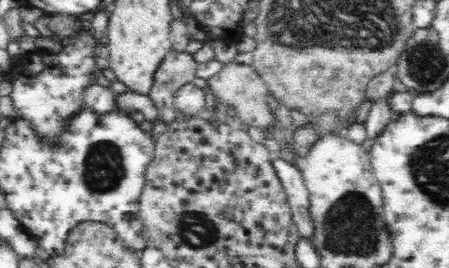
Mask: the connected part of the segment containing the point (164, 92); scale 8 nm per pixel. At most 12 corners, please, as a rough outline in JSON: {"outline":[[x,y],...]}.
{"outline":[[168,51],[149,96],[165,124],[176,120],[173,93],[196,77],[193,55]]}

